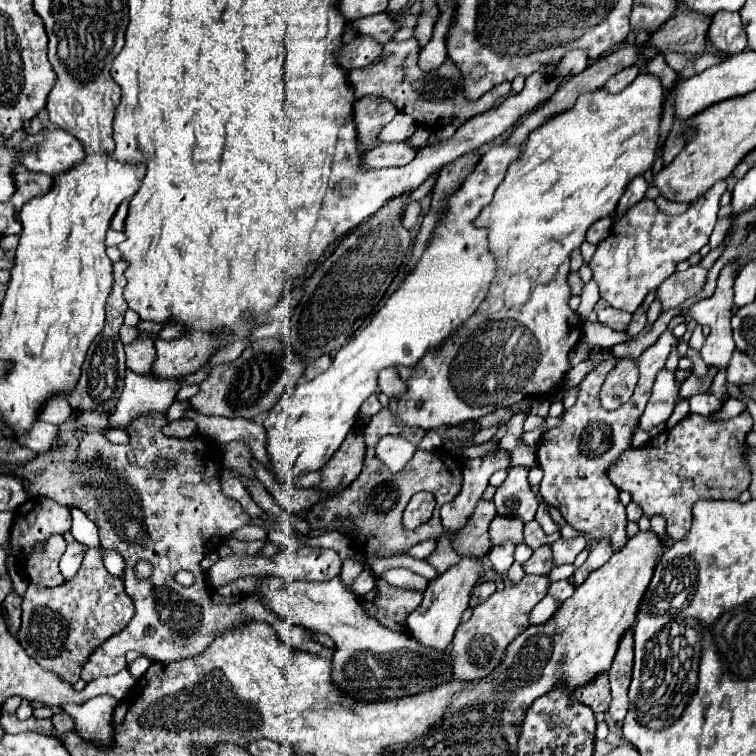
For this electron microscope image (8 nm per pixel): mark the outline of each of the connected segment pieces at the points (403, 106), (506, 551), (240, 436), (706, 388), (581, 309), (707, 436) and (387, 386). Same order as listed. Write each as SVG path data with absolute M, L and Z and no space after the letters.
M410 38L406 42L384 44L384 50L376 62L372 62L366 68L350 70L346 78L348 78L348 84L354 88L356 100L362 96L368 96L368 94L382 96L382 98L390 100L398 108L398 112L412 116L418 126L426 126L430 130L438 130L446 124L462 126L472 116L478 116L478 114L494 108L500 102L500 98L510 94L510 82L504 82L500 86L494 86L480 100L474 100L474 102L466 100L462 94L460 70L450 60L446 60L436 72L426 74L420 70L418 42L414 38Z
M502 542L488 552L488 560L492 562L496 572L502 572L502 574L508 572L508 568L514 562L514 548L516 548L514 542Z
M190 408L186 412L188 418L192 418L198 424L198 432L208 436L210 440L216 440L220 444L232 442L232 440L244 440L254 458L264 464L264 467L270 470L270 459L266 456L266 448L264 448L264 426L256 420L248 420L248 418L218 418L218 416L202 416L198 414L194 408Z
M708 368L708 372L702 378L696 374L690 374L680 388L680 396L690 398L696 394L712 394L712 380L714 380L716 372L718 372L716 368Z
M593 279L590 280L588 284L584 284L580 298L582 298L582 302L580 302L580 306L578 306L578 314L580 314L582 318L586 318L586 316L592 312L592 308L596 306L596 302L600 299L598 284L596 284Z
M744 412L736 418L714 420L688 414L674 428L660 432L640 448L628 448L608 468L608 478L618 490L632 494L644 516L664 516L666 534L676 542L686 536L692 524L692 506L698 500L736 500L750 486L750 466L746 464L746 434L752 430L752 416Z
M384 368L378 374L378 388L380 392L392 398L392 396L402 396L406 390L406 384L398 378L398 372L394 368Z

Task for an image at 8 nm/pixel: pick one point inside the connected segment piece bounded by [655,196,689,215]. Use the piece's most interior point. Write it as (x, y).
(671, 208)

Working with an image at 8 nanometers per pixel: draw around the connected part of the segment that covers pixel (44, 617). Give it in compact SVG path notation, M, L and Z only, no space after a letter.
M86 550L80 570L62 586L46 588L30 584L22 600L22 626L18 640L28 656L42 668L56 672L66 682L80 680L80 668L88 656L110 636L122 632L134 616L134 604L124 590L122 580L108 574L102 552Z

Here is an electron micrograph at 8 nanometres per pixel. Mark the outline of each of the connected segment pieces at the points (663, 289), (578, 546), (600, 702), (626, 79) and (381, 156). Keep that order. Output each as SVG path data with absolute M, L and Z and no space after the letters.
M690 266L686 272L674 272L658 288L658 300L662 302L662 308L664 310L674 308L682 304L684 298L690 298L696 292L700 292L704 278L706 278L706 270L700 266Z
M556 540L550 544L552 546L552 554L554 554L554 566L560 566L560 564L572 564L574 558L584 550L586 546L586 540Z
M608 674L598 676L596 680L592 680L590 684L586 684L584 688L576 690L574 700L590 706L594 712L606 712L608 704L610 704L610 684L608 684Z
M630 66L630 68L618 72L614 78L610 78L604 88L606 88L610 94L618 94L618 92L622 92L636 76L638 76L638 68L636 68L636 66Z
M406 142L394 144L380 144L362 154L362 168L390 168L390 166L404 166L410 164L416 156L416 150L410 148Z

